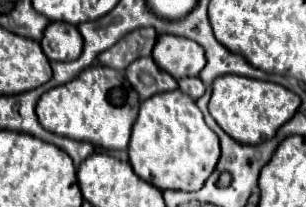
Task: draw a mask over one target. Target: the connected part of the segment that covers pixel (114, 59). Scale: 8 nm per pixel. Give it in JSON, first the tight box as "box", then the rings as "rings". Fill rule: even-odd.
{"box":[98,27,156,71],"rings":[[[152,27],[136,29],[128,35],[124,35],[116,45],[106,49],[98,55],[98,63],[112,67],[116,71],[124,71],[134,59],[148,57],[152,53],[156,41],[156,31]]]}

